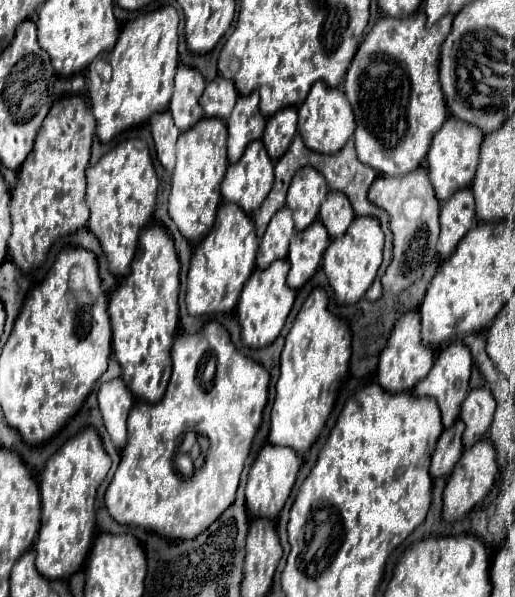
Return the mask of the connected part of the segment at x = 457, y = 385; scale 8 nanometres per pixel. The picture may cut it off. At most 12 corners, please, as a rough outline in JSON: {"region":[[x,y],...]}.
{"region":[[445,346],[415,388],[437,400],[449,428],[469,390],[471,354]]}

